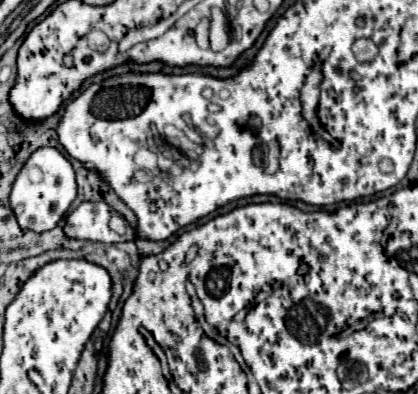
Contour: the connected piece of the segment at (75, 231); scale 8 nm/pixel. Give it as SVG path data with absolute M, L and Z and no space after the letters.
M85 201L68 214L64 232L70 238L78 240L92 240L92 242L122 242L122 238L110 230L108 222L111 215L105 215L103 204L92 201Z

